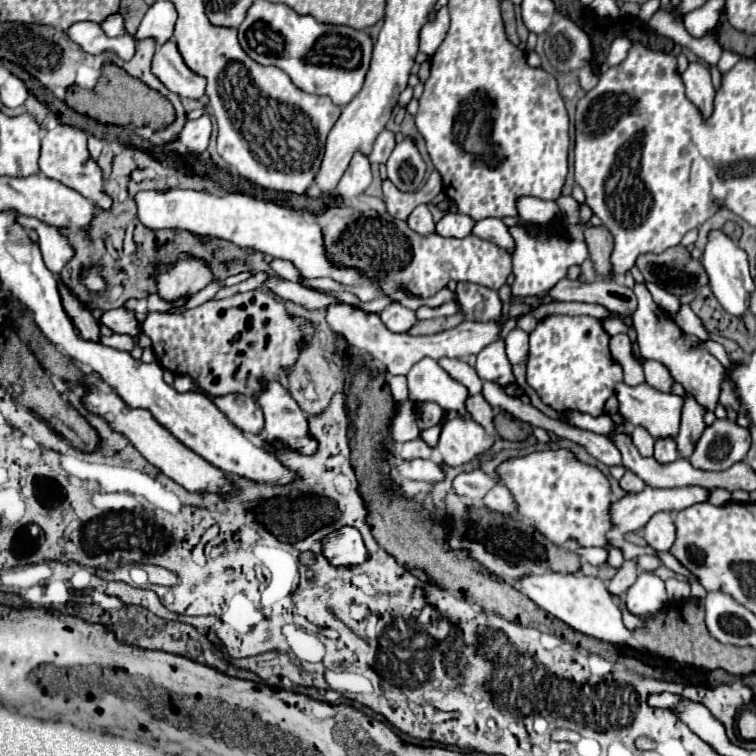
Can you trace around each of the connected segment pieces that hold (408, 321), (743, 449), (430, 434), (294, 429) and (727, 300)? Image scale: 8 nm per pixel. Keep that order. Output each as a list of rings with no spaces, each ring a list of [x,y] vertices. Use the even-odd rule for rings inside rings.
[[[393,302],[391,306],[387,306],[385,310],[379,312],[381,322],[391,330],[391,332],[407,332],[413,324],[415,324],[415,312]]]
[[[715,420],[705,428],[689,462],[699,470],[727,470],[747,456],[749,446],[751,436],[747,428],[731,420]]]
[[[435,424],[435,426],[431,426],[431,428],[421,430],[419,438],[421,438],[429,448],[435,448],[437,442],[439,442],[439,434],[441,434],[441,424]]]
[[[269,382],[263,388],[259,406],[265,414],[265,434],[269,442],[281,442],[285,448],[305,456],[317,452],[317,440],[309,432],[305,412],[289,398],[281,382]]]
[[[711,230],[707,234],[707,246],[703,252],[703,266],[709,274],[709,286],[715,294],[715,298],[719,300],[719,304],[733,316],[741,316],[747,312],[749,308],[749,294],[753,292],[753,278],[749,274],[749,264],[747,264],[747,254],[745,250],[741,250],[739,246],[735,246],[735,242],[725,236],[721,230]]]

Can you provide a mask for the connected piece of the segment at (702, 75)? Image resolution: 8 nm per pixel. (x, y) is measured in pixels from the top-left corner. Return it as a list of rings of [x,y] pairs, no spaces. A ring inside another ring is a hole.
[[[691,62],[681,78],[685,84],[687,98],[699,108],[703,118],[709,118],[713,114],[713,98],[715,98],[709,68],[701,62]]]

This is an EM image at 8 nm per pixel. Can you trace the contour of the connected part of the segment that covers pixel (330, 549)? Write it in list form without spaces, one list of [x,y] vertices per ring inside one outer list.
[[[341,526],[321,538],[321,554],[331,566],[353,568],[369,560],[369,552],[357,528]]]

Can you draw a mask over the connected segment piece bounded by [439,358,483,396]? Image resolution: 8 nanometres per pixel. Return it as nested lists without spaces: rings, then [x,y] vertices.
[[[439,358],[439,366],[445,368],[449,372],[451,378],[455,378],[457,382],[461,382],[463,386],[467,386],[469,394],[479,394],[483,380],[479,378],[479,374],[475,372],[473,366],[469,366],[467,362],[459,360],[459,358]]]

